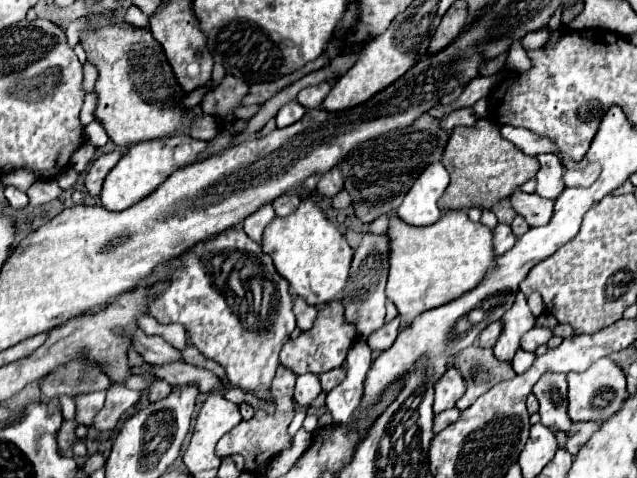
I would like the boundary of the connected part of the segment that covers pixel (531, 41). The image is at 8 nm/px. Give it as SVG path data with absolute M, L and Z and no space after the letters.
M544 27L539 31L534 31L528 33L523 39L521 40L522 47L527 51L529 49L538 49L545 45L545 43L550 38L551 33L548 30L548 27Z

